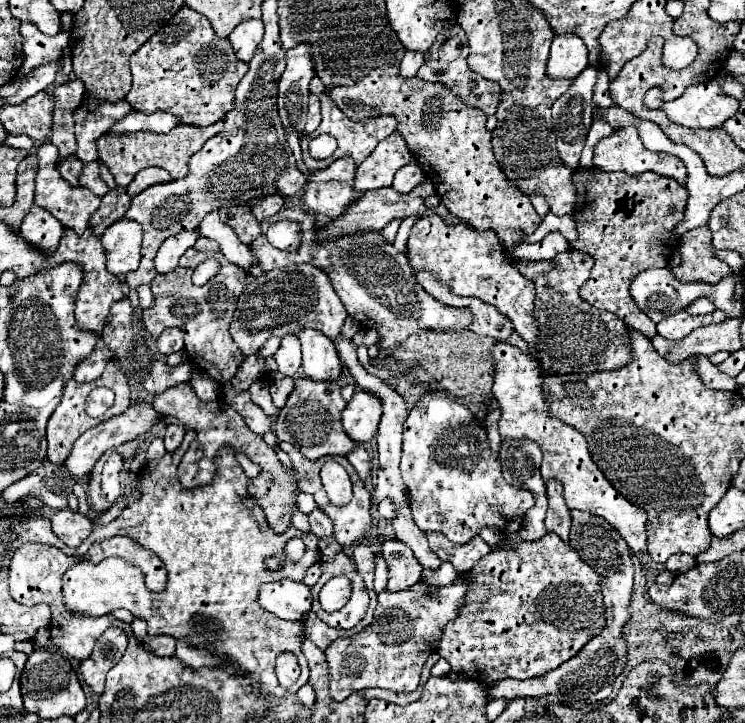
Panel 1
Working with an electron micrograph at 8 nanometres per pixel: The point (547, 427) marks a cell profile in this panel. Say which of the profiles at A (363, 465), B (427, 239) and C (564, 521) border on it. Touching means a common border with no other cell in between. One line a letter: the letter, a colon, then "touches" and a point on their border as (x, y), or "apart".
A: apart
B: touches (532, 356)
C: touches (562, 491)

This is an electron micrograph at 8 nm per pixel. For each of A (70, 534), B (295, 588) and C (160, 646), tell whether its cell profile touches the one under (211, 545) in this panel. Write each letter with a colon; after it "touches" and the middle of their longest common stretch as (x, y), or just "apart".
A: touches (91, 532)
B: touches (271, 611)
C: touches (164, 634)

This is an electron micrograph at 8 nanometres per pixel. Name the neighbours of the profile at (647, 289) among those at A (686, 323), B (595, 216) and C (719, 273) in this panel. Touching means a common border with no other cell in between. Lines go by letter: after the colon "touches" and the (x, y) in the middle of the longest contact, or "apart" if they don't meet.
A: touches (669, 315)
B: touches (635, 301)
C: touches (687, 282)

